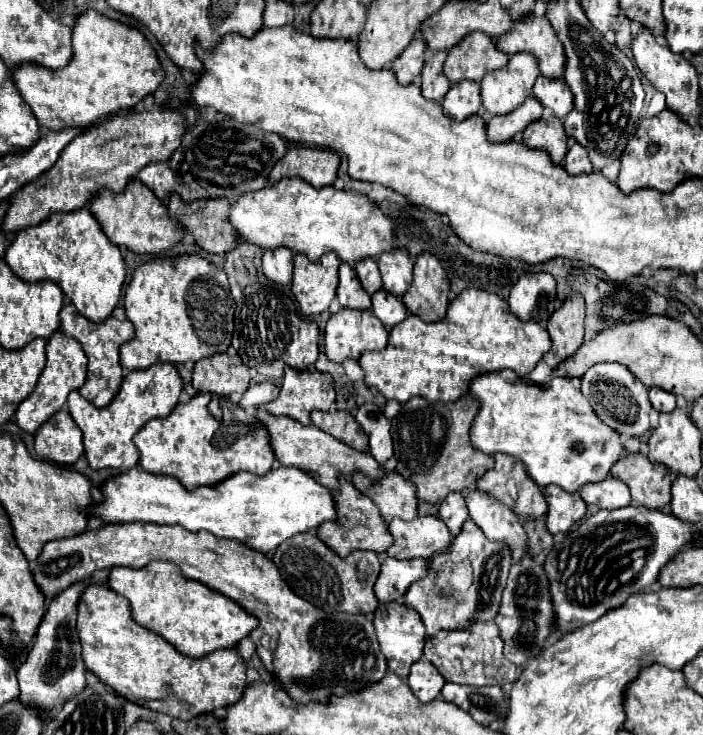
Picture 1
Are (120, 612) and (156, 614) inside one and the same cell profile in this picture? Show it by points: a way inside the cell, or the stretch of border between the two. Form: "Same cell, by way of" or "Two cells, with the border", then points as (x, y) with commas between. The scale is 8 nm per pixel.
Two cells, with the border (107, 585), (129, 601), (131, 616), (136, 623), (161, 635), (182, 655), (198, 658), (212, 653), (212, 651), (228, 649)

